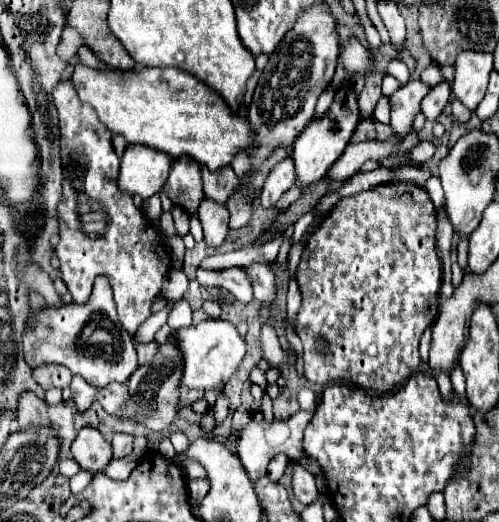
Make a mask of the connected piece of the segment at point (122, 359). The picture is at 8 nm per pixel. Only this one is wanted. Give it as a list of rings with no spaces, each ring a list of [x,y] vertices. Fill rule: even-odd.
[[[98,276],[92,288],[90,302],[62,302],[60,306],[46,306],[34,314],[34,324],[26,324],[24,334],[24,358],[28,366],[36,368],[42,364],[62,364],[70,368],[72,374],[82,376],[96,388],[104,388],[110,382],[128,382],[132,372],[138,368],[136,346],[132,336],[122,328],[114,300],[112,288],[106,276]],[[90,324],[90,348],[78,348],[82,332]]]

